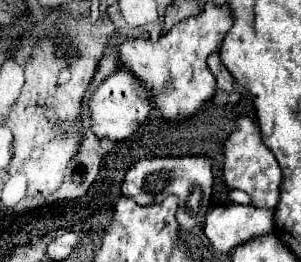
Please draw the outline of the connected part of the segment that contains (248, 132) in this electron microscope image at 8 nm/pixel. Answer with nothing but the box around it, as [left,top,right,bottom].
[225,118,283,208]

